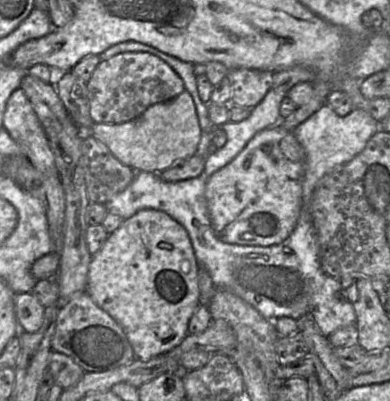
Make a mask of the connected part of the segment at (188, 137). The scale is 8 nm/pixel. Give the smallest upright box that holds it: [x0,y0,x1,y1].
[89,89,201,173]

